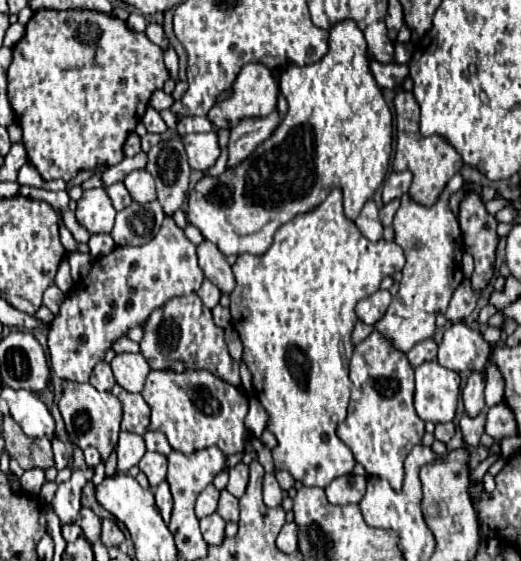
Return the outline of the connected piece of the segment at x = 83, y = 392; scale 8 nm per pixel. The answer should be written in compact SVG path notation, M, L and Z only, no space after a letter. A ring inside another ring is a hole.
M68 382L64 386L64 394L58 402L60 412L66 422L66 432L70 438L86 438L90 440L92 446L98 446L98 452L102 454L102 462L108 460L112 454L116 442L118 442L118 432L120 432L120 420L122 420L122 404L112 392L98 392L92 384L80 384L80 382ZM96 440L106 440L108 444L100 444Z

